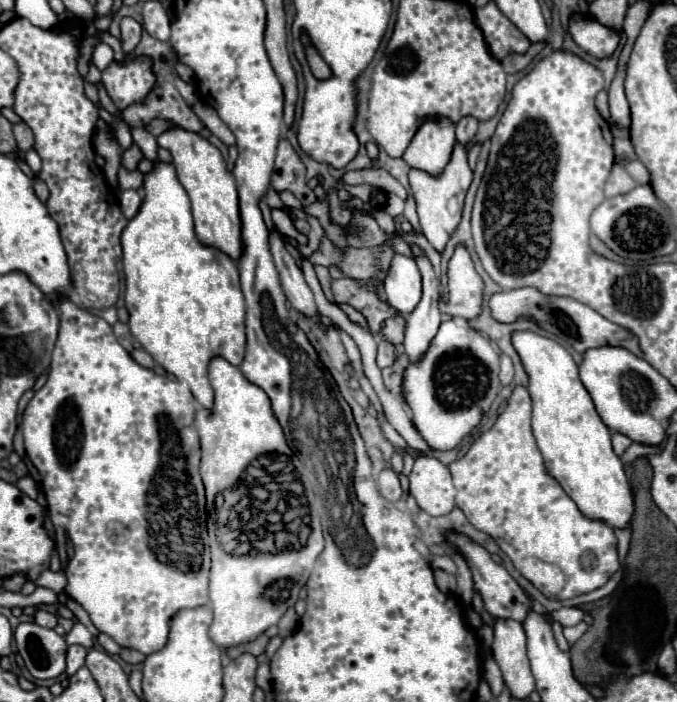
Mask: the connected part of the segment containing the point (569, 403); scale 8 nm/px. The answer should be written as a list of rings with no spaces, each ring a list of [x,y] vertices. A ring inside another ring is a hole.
[[[512,331],[512,345],[528,373],[532,431],[548,473],[576,501],[584,515],[602,519],[610,527],[626,527],[634,513],[634,499],[624,465],[612,451],[610,429],[596,413],[572,355],[558,341],[534,331]]]

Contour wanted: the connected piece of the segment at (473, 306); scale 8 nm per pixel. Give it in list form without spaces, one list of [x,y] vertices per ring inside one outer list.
[[[458,243],[448,261],[448,303],[444,313],[462,319],[476,319],[482,313],[484,281],[474,269],[470,251]]]

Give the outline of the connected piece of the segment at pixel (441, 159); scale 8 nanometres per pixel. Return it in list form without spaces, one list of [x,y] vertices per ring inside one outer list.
[[[428,117],[416,131],[402,157],[410,167],[438,175],[438,171],[442,171],[442,167],[450,161],[454,143],[454,123],[446,117]]]

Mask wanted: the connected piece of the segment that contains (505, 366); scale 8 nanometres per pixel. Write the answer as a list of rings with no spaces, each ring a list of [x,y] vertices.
[[[502,355],[502,367],[500,367],[500,381],[502,385],[510,385],[514,379],[514,367],[508,355]]]

